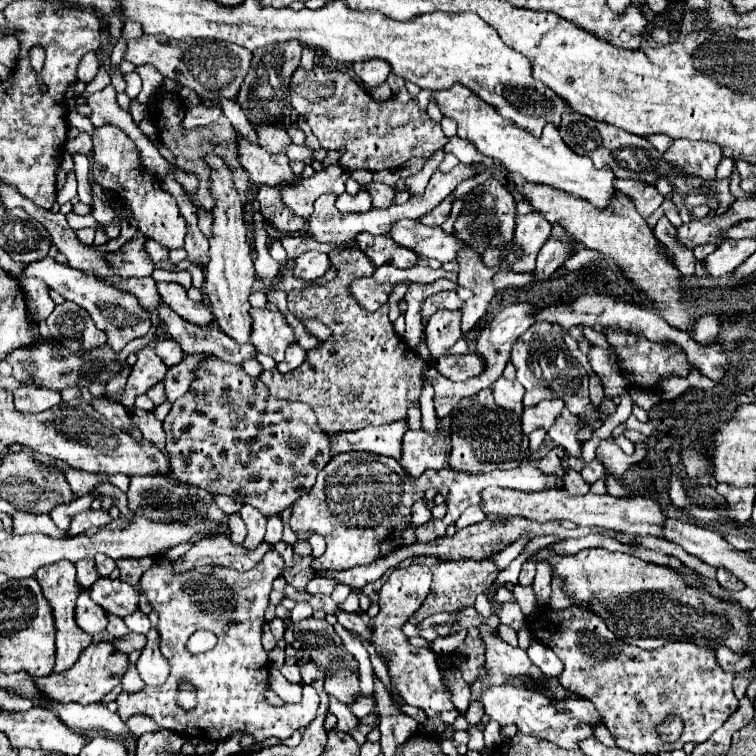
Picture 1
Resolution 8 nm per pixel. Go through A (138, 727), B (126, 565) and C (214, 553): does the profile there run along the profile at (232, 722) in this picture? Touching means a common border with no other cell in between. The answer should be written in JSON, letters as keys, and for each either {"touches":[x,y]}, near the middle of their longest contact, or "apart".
{"A":{"touches":[147,716]},"B":{"touches":[145,571]},"C":{"touches":[211,565]}}

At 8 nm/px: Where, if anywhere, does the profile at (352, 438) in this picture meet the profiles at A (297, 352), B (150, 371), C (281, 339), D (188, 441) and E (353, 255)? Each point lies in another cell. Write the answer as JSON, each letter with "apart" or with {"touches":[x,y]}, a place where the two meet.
{"A":"apart","B":"apart","C":"apart","D":{"touches":[330,446]},"E":{"touches":[377,425]}}

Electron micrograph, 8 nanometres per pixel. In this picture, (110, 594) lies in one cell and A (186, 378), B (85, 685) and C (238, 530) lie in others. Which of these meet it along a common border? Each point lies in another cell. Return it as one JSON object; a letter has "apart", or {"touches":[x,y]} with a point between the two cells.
{"A":"apart","B":"apart","C":"apart"}

